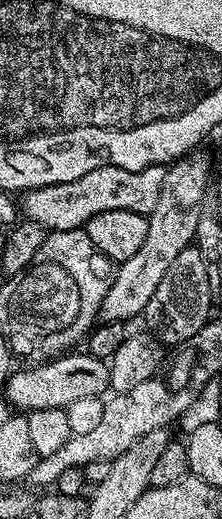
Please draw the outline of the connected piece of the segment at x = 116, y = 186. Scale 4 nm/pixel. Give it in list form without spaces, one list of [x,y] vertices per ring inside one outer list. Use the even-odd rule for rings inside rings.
[[[102,166],[74,178],[74,182],[58,182],[54,186],[29,188],[22,196],[23,219],[38,222],[48,232],[65,232],[83,229],[94,214],[106,214],[106,210],[130,210],[134,214],[148,216],[162,194],[165,169],[146,166],[142,170],[122,170],[122,166]]]

